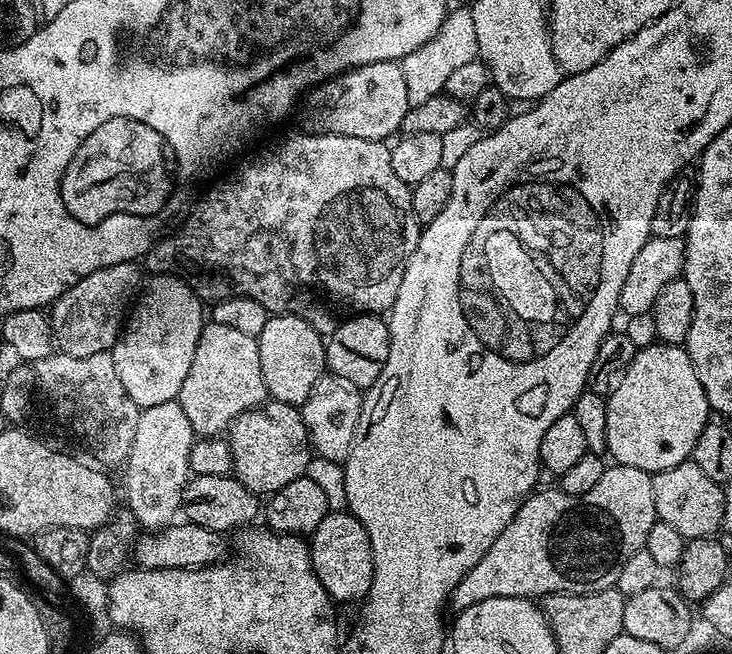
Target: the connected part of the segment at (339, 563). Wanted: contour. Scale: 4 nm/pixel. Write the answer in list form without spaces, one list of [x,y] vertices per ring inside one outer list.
[[[347,510],[329,511],[322,522],[310,534],[312,550],[312,569],[322,582],[333,601],[363,601],[370,590],[370,582],[374,578],[374,558],[370,550],[370,538],[366,534],[366,526],[358,522],[358,518]]]

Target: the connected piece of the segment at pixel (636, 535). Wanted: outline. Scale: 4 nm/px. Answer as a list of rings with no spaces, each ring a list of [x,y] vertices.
[[[613,463],[605,467],[602,478],[591,488],[590,494],[571,496],[556,486],[533,491],[522,502],[518,514],[514,514],[510,526],[494,538],[494,546],[482,554],[478,566],[474,566],[474,570],[466,573],[462,582],[454,586],[450,597],[451,611],[461,612],[466,610],[466,606],[486,602],[486,598],[491,596],[543,598],[552,592],[601,592],[616,585],[622,566],[626,566],[626,561],[635,552],[643,549],[650,530],[657,522],[652,477],[651,472]]]

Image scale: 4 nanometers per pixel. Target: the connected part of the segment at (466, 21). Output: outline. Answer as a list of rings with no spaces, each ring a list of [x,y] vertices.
[[[453,7],[448,15],[444,17],[438,34],[430,42],[418,46],[410,54],[406,54],[403,60],[399,61],[402,70],[402,78],[406,78],[406,98],[409,105],[421,104],[430,99],[431,96],[439,96],[444,92],[446,78],[458,66],[466,66],[466,62],[477,59],[478,38],[474,38],[474,18],[471,7]]]

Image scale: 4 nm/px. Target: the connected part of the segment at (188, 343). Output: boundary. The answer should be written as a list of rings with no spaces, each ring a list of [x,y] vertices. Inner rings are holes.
[[[168,274],[157,275],[149,284],[147,281],[146,287],[139,293],[127,317],[126,327],[112,347],[111,354],[126,394],[130,394],[130,398],[134,398],[141,409],[158,406],[161,402],[170,402],[179,397],[182,382],[186,382],[186,374],[190,371],[190,362],[194,362],[194,350],[198,350],[200,331],[206,323],[206,308],[200,304],[203,304],[201,297],[183,280]]]

